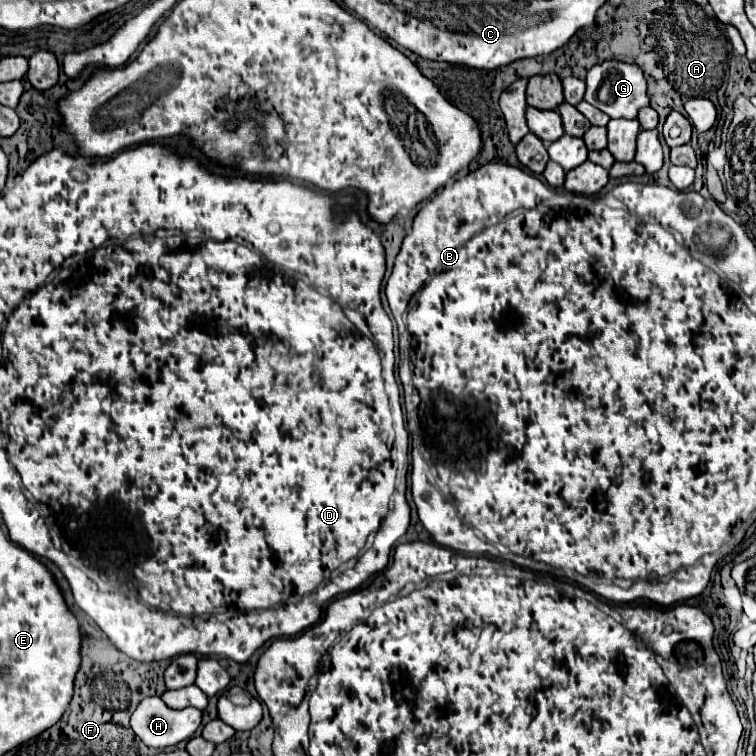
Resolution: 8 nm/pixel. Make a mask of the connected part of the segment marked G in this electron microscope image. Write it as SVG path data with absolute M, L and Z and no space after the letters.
M603 61L589 69L585 83L587 83L585 101L601 109L603 113L607 113L611 119L617 119L617 117L635 119L637 111L649 105L649 97L645 93L647 83L645 83L643 71L637 65L629 65L621 61Z

